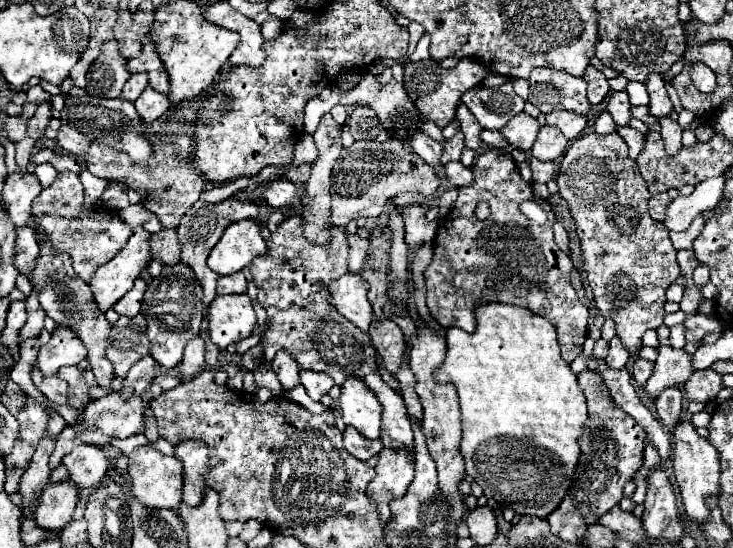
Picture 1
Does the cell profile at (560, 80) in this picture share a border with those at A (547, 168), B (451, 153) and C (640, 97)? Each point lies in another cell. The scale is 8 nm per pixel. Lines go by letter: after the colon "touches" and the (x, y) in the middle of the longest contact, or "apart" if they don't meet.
A: apart
B: apart
C: apart

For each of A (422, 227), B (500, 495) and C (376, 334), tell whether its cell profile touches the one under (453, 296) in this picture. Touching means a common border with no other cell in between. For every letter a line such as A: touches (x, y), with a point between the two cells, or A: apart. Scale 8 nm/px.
A: touches (436, 231)
B: touches (517, 306)
C: apart

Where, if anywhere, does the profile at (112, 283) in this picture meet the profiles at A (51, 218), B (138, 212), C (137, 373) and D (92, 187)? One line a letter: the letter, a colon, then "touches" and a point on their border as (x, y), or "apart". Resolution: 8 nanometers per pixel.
A: touches (113, 257)
B: touches (144, 228)
C: apart
D: apart

